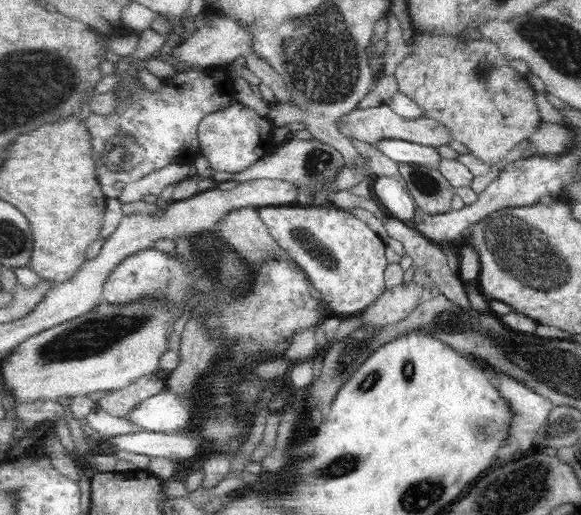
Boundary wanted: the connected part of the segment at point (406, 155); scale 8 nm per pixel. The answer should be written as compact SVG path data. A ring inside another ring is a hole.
M403 139L382 140L379 149L388 157L395 159L398 163L418 164L438 168L441 164L442 155L434 146L404 141Z

